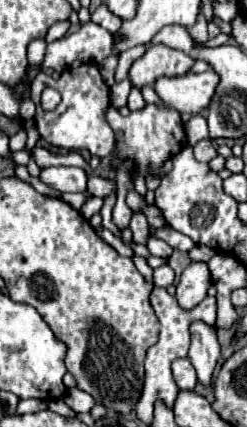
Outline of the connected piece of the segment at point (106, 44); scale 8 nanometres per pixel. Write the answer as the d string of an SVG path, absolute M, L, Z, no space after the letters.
M87 22L79 28L79 32L47 44L47 54L41 62L41 68L53 68L55 72L63 72L65 66L71 66L71 62L75 60L101 64L103 58L111 54L117 40L117 34L101 28L99 24Z

